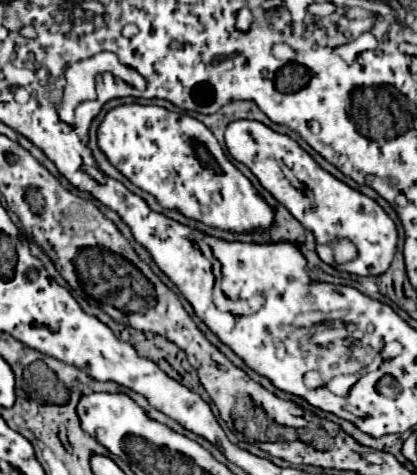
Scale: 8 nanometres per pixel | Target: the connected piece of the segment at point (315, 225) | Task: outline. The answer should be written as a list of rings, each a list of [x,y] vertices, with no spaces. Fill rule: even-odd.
[[[233,121],[228,125],[224,134],[227,151],[231,157],[251,169],[251,173],[259,179],[259,183],[283,205],[306,229],[311,229],[317,239],[317,255],[321,261],[333,265],[333,251],[331,241],[339,237],[349,237],[357,249],[357,265],[349,265],[349,273],[353,275],[381,275],[389,269],[395,249],[397,249],[397,229],[391,217],[379,207],[377,201],[369,199],[367,195],[351,189],[343,181],[329,175],[325,169],[321,169],[313,157],[303,151],[291,137],[275,133],[267,125],[259,121]],[[281,165],[287,165],[293,175],[313,193],[310,200],[303,191],[298,190],[289,183],[289,179],[283,175]]]

